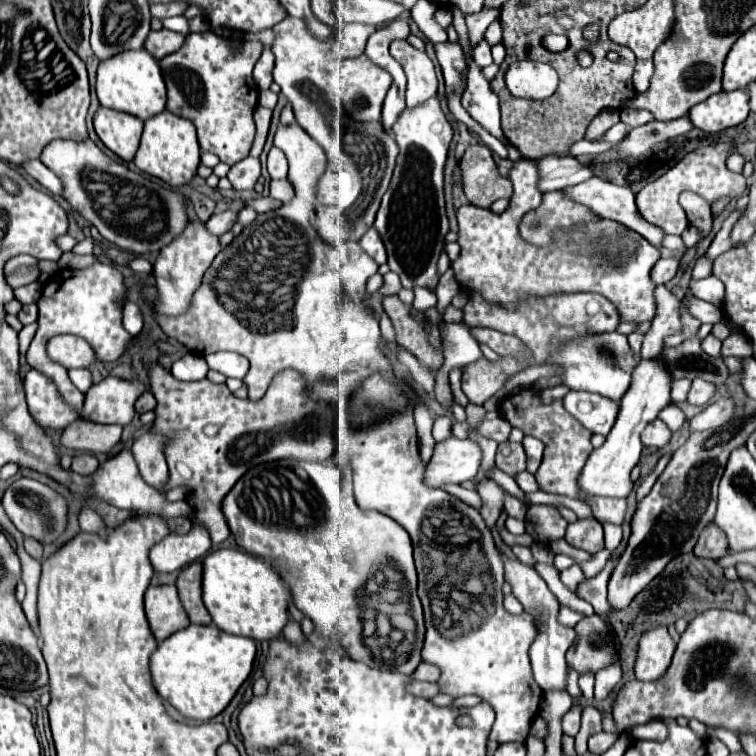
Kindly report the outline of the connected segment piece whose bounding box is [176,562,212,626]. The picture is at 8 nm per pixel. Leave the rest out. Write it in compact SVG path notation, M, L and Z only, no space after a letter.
M192 562L180 570L176 580L180 602L190 618L190 624L212 624L212 618L202 602L202 564Z

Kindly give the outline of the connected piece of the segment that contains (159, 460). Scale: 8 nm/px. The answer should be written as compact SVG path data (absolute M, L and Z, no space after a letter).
M144 432L140 438L134 440L132 446L132 456L138 464L144 482L160 492L164 492L164 486L168 482L168 466L162 454L162 442L164 436Z

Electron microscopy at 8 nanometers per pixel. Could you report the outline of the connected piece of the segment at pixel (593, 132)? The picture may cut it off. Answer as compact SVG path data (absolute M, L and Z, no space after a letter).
M602 110L590 124L586 130L586 138L588 140L596 140L598 136L602 136L608 128L612 128L618 122L618 110Z

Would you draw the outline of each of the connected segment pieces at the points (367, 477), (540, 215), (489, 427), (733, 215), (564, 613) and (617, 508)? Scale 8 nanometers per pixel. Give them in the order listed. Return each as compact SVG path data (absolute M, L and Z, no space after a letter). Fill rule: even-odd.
M412 410L398 414L398 418L390 418L390 422L382 422L382 426L374 426L374 430L362 430L362 434L354 434L350 424L344 426L340 434L336 434L336 450L342 452L354 472L354 496L362 510L376 510L398 524L410 534L414 544L414 560L418 570L418 596L422 600L424 618L426 618L426 640L422 648L422 658L430 664L436 664L442 670L438 680L440 692L452 694L454 698L464 694L478 694L486 700L494 712L496 722L490 732L490 740L502 742L524 742L532 720L540 710L542 690L536 686L530 670L530 656L528 650L538 634L534 626L534 618L530 614L510 614L502 600L502 584L504 584L504 568L502 560L494 548L492 534L488 532L482 516L478 510L462 504L454 496L444 490L432 490L422 482L424 464L418 452L418 438L416 438L416 424L412 418ZM452 512L460 512L462 518L470 520L468 528L448 528L448 518Z
M546 192L542 196L542 206L528 212L520 222L520 234L534 246L548 246L554 228L572 226L578 222L588 222L600 218L590 208L570 202L560 192Z
M488 412L486 418L482 420L482 424L478 426L478 432L480 432L482 436L492 438L492 440L496 440L496 442L508 440L510 430L512 430L510 422L508 422L506 418L502 418L498 412Z
M738 208L738 210L734 210L734 212L730 212L730 216L724 220L720 232L716 234L716 238L712 240L712 244L710 244L708 252L706 252L708 258L714 260L714 258L720 256L722 252L730 250L730 230L734 228L734 222L738 222L738 218L742 216L742 210L746 210L746 208Z
M562 606L562 608L560 608L558 622L562 622L564 626L576 626L580 620L582 620L582 614L578 614L578 612L574 612L574 610L566 608L566 606Z
M590 498L590 506L598 520L622 524L626 512L626 500L622 498Z

